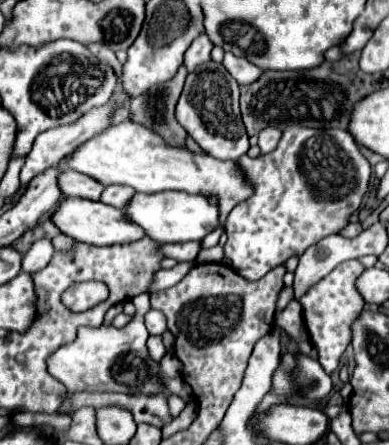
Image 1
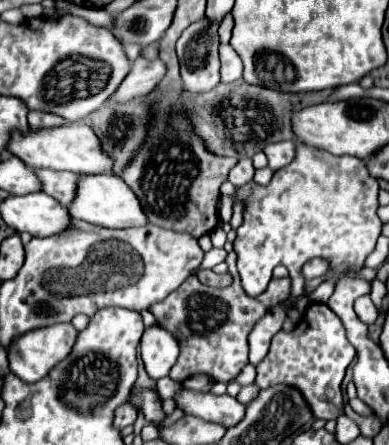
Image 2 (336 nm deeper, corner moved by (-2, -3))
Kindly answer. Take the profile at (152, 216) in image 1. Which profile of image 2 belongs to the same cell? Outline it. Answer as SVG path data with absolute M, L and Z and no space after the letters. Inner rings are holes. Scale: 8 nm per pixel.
M89 175L81 177L77 187L75 203L69 207L71 215L83 219L93 225L109 227L109 229L127 229L127 227L141 227L147 225L147 215L141 209L137 195L127 187L127 183L117 175Z

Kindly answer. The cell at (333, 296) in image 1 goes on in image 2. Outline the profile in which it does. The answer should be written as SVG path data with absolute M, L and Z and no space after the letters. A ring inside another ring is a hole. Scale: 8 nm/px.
M311 303L307 307L307 311L303 313L303 317L299 319L299 325L295 325L295 329L291 333L279 331L273 341L271 341L271 349L267 353L267 357L257 365L257 385L261 389L267 389L271 385L277 383L287 383L297 387L303 397L307 399L307 403L311 405L311 411L317 419L337 419L343 413L343 399L341 399L341 381L345 377L345 369L349 367L349 363L355 357L355 349L353 345L347 341L345 337L345 329L343 323L339 321L339 317L331 311L329 305L325 303Z

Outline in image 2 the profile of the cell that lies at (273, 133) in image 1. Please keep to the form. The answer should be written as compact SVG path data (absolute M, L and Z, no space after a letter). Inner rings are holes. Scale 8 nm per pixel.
M279 141L279 143L269 143L263 147L263 153L269 159L269 169L277 171L285 165L289 165L295 157L295 143L293 141Z

